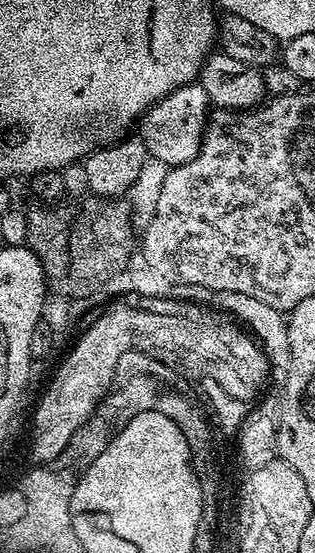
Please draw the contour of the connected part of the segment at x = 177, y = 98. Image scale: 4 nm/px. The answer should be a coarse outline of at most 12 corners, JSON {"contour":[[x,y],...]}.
{"contour":[[180,86],[139,119],[148,157],[169,168],[193,160],[211,103]]}

